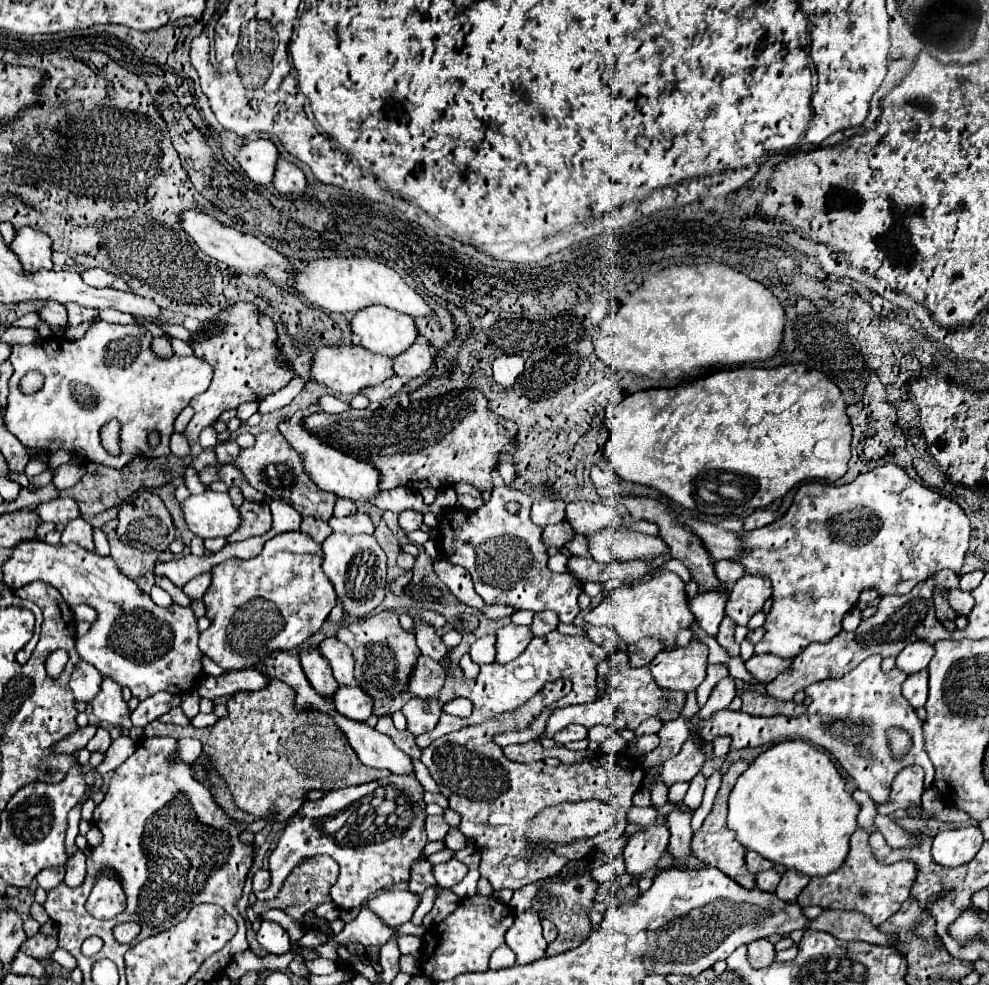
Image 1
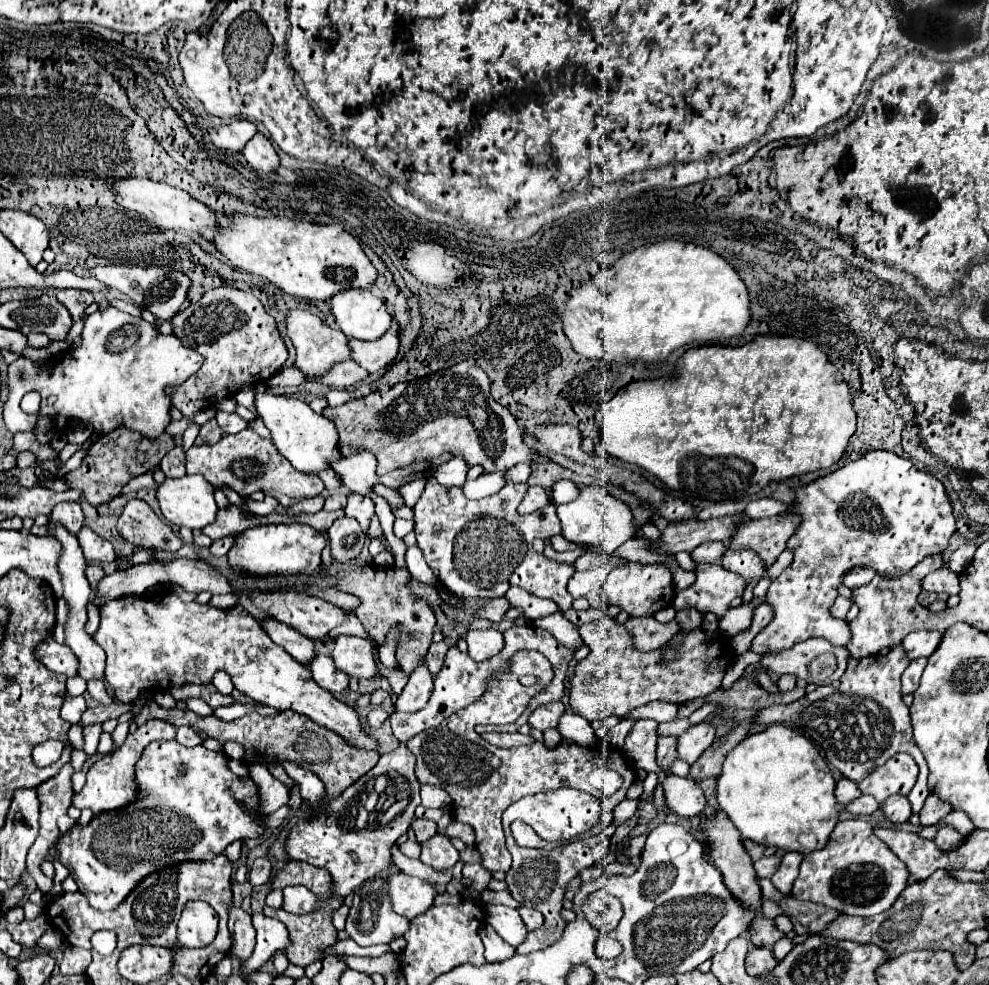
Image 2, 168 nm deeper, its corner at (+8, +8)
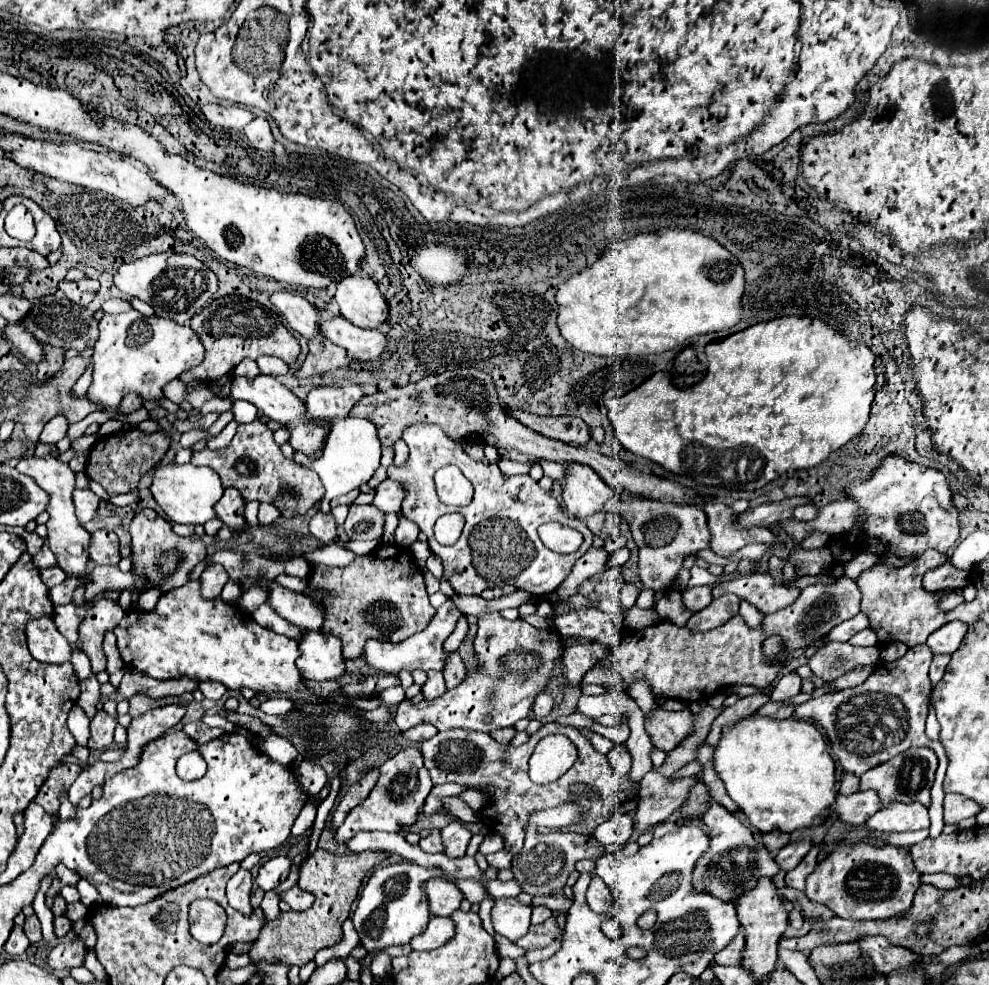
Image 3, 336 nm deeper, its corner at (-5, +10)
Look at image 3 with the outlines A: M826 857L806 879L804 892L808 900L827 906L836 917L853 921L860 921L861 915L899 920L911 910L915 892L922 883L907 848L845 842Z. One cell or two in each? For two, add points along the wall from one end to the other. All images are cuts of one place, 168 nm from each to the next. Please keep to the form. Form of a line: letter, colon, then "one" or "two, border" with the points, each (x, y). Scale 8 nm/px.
A: one

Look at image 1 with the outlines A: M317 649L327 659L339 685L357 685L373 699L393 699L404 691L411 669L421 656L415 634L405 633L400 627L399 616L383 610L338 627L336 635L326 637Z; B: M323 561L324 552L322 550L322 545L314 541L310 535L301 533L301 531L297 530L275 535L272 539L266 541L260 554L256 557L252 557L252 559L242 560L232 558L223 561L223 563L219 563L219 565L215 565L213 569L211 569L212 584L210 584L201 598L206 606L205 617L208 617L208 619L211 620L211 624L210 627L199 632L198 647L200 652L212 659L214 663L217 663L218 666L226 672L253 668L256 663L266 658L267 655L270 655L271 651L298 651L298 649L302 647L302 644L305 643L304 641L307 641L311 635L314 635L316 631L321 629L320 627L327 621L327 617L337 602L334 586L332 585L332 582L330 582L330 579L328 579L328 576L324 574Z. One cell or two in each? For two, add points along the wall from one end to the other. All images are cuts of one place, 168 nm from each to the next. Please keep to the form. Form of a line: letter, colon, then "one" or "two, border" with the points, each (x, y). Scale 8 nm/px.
A: two, border (334, 637), (343, 641), (352, 651), (354, 657), (354, 681), (356, 684)
B: one

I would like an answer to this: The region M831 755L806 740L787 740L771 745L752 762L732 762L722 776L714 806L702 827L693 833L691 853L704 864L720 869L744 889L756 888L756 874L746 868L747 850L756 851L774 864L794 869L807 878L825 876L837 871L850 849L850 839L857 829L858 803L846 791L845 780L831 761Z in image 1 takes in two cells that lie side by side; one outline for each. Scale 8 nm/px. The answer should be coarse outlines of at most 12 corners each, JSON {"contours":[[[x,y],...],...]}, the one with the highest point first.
{"contours":[[[771,745],[727,825],[807,878],[837,871],[858,803],[831,755]],[[732,762],[691,853],[744,889],[756,888],[745,849],[727,825],[729,795],[749,766]]]}

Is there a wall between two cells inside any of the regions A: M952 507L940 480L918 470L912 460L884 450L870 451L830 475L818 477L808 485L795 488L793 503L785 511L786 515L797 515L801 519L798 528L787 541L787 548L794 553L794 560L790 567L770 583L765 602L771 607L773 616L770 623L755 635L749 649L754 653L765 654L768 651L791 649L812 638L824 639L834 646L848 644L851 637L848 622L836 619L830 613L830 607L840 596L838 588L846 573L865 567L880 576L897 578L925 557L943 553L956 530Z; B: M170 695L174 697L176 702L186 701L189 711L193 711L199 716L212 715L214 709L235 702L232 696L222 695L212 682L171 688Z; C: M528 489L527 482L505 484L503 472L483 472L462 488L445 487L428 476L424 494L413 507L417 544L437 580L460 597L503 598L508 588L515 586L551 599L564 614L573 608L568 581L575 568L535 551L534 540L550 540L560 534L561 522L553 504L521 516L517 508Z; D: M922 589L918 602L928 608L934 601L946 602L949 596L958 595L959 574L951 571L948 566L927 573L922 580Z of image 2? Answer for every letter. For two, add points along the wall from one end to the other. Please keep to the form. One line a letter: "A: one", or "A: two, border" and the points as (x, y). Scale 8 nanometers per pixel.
A: one
B: two, border (186, 701), (193, 697), (201, 698), (213, 709)
C: two, border (505, 484), (496, 493), (482, 499), (467, 498), (463, 494), (462, 488)
D: two, border (923, 590), (944, 592), (948, 596)

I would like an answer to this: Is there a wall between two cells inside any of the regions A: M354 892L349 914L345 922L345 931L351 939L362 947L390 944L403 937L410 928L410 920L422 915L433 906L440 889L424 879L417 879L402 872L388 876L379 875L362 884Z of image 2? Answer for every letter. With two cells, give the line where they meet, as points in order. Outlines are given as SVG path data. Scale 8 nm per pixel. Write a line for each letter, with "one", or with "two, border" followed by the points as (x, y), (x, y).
A: two, border (386, 876), (385, 890), (392, 909), (409, 920)

